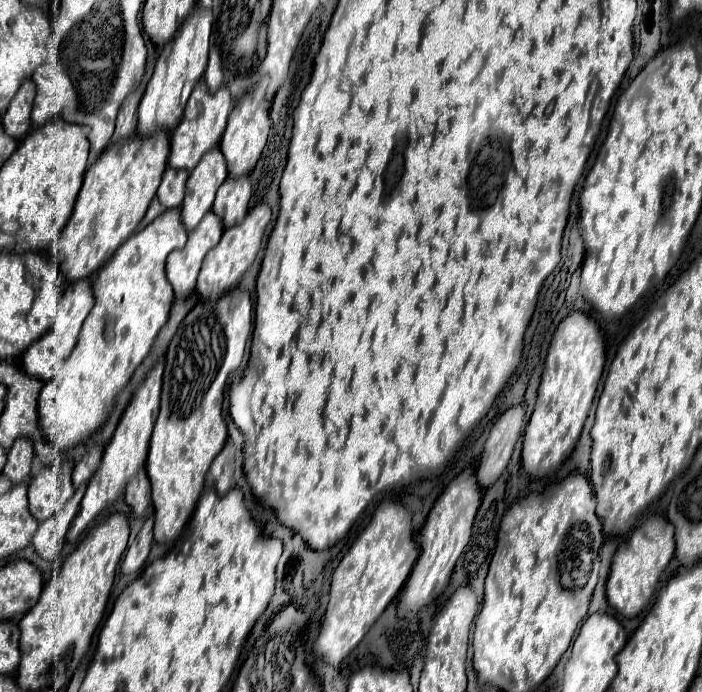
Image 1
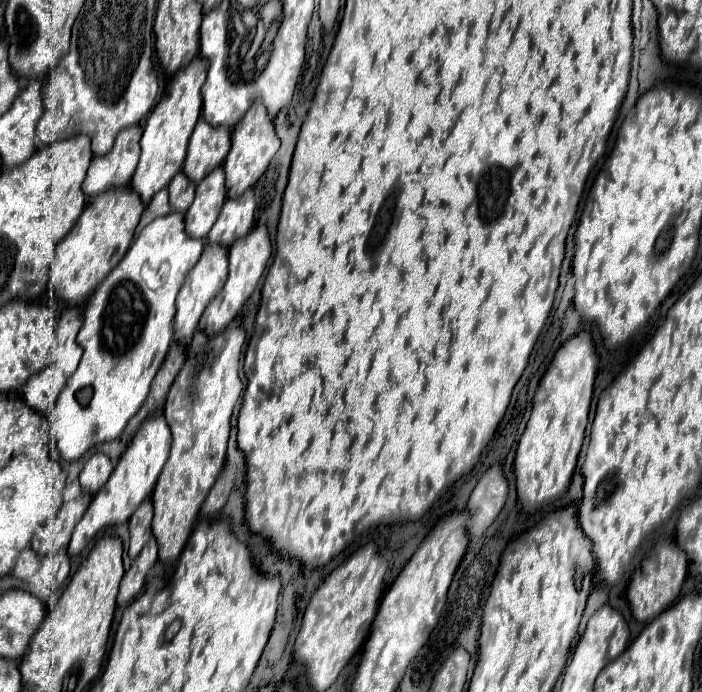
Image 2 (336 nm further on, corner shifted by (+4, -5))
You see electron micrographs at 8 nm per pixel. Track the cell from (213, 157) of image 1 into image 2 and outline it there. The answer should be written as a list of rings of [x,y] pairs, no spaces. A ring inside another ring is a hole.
[[[213,169],[195,189],[195,201],[185,213],[185,231],[189,237],[205,239],[209,229],[217,219],[217,211],[221,211],[221,203],[225,203],[227,187],[223,169]]]

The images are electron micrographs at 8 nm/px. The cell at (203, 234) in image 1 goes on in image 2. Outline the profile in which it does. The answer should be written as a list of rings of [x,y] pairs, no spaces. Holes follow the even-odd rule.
[[[207,243],[199,261],[195,263],[195,267],[187,273],[183,287],[179,289],[177,295],[177,315],[175,315],[175,343],[189,343],[189,339],[193,337],[199,317],[203,313],[203,309],[207,307],[207,303],[217,295],[217,291],[221,291],[221,287],[225,285],[227,279],[227,247],[219,247],[217,243]]]

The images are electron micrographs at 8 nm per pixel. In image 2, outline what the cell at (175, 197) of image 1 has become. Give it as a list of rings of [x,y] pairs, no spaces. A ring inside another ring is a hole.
[[[179,171],[169,183],[169,203],[175,211],[185,213],[195,197],[195,183],[187,179],[183,171]]]

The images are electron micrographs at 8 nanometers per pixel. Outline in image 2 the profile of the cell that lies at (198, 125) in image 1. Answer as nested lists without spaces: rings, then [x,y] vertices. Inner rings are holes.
[[[201,117],[195,125],[195,131],[189,139],[187,157],[183,163],[185,175],[199,183],[213,167],[223,165],[225,155],[229,153],[231,143],[231,129],[229,127],[211,127]]]

